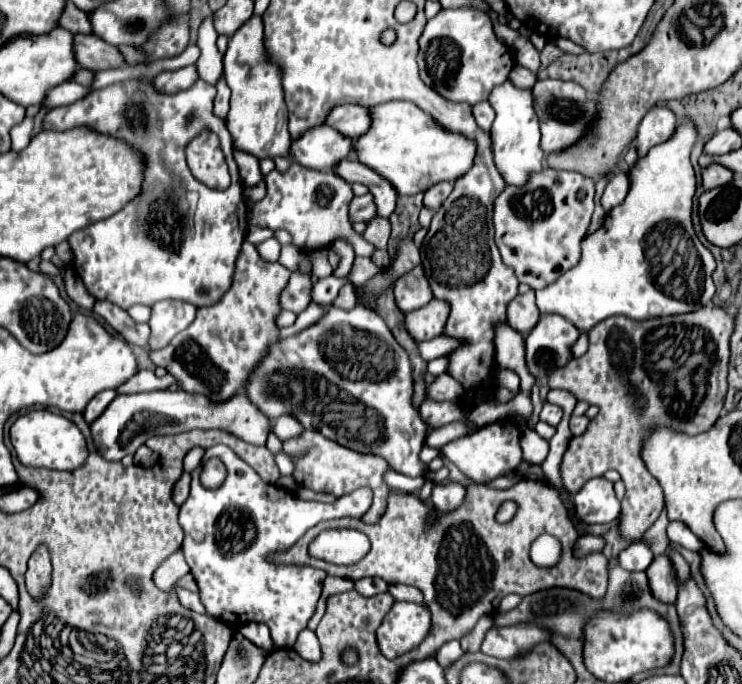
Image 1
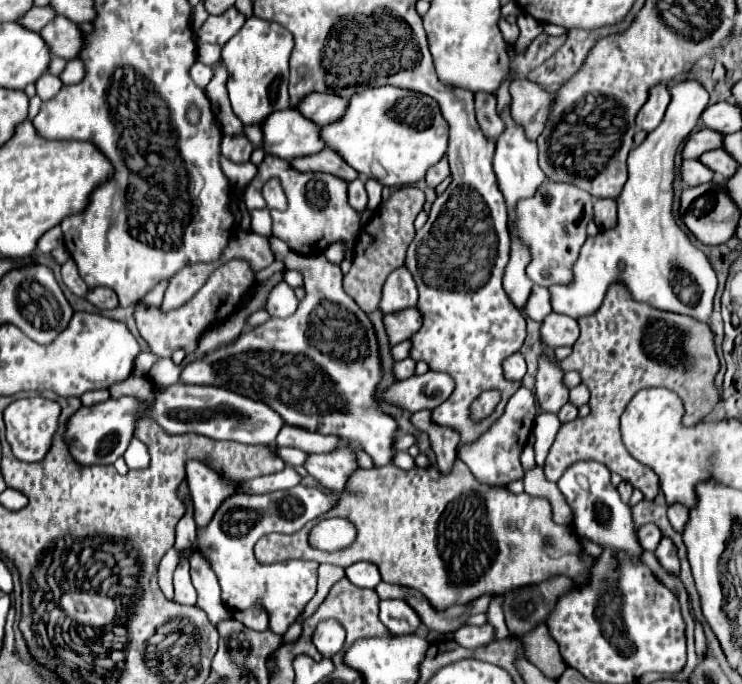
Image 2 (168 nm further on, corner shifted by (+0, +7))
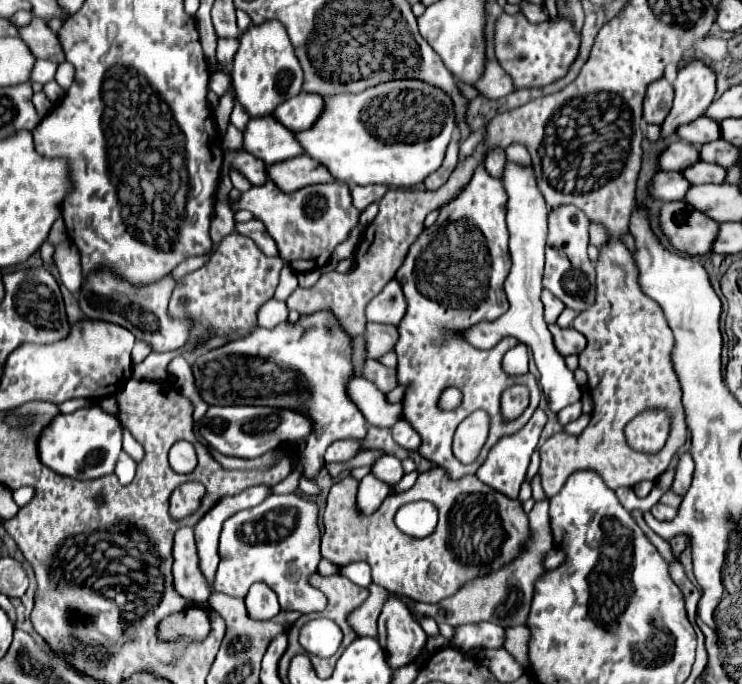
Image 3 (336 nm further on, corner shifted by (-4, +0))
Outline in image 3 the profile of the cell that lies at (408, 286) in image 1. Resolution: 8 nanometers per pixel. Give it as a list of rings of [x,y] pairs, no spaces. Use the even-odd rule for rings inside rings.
[[[391,280],[375,298],[367,304],[365,318],[367,322],[377,324],[393,324],[397,326],[405,316],[405,298],[401,294],[401,286],[397,280]]]

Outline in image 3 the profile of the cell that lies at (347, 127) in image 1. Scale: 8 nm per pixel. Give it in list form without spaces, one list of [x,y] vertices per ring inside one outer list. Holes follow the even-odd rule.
[[[301,92],[287,102],[279,104],[273,112],[273,118],[281,122],[285,128],[297,132],[305,130],[305,126],[313,126],[313,118],[321,112],[321,96]]]

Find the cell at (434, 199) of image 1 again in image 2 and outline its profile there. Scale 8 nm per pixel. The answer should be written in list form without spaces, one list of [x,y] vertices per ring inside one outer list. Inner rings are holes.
[[[441,159],[441,163],[437,163],[437,165],[433,165],[431,169],[429,169],[429,175],[425,177],[425,181],[427,181],[427,185],[431,187],[431,189],[435,189],[441,181],[445,181],[449,177],[449,165],[447,165],[447,159]]]

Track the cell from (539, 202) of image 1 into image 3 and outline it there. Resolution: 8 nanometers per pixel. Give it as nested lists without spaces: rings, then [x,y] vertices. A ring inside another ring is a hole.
[[[559,206],[549,214],[549,238],[545,256],[543,286],[549,288],[567,308],[585,312],[595,304],[595,268],[587,256],[589,222],[575,206]]]

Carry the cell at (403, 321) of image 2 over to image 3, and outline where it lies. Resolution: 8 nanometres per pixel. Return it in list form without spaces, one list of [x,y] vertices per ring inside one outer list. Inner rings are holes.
[[[369,322],[365,326],[365,358],[379,358],[397,342],[397,326],[381,326]]]

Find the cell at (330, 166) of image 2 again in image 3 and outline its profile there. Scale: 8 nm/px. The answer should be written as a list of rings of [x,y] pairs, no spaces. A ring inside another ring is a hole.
[[[305,154],[269,166],[267,174],[269,174],[269,180],[283,192],[295,192],[303,186],[323,184],[333,180],[329,178],[327,170],[319,162],[313,162],[313,158]]]

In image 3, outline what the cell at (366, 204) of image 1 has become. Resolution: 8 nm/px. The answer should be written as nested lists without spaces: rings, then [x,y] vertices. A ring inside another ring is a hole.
[[[351,186],[353,206],[357,206],[357,210],[363,212],[369,204],[379,202],[387,190],[387,186]]]

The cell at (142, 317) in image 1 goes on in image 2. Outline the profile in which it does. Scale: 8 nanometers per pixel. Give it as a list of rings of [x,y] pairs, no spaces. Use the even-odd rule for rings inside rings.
[[[161,283],[157,287],[153,287],[153,291],[149,291],[149,295],[145,295],[141,301],[147,305],[147,307],[159,307],[161,301],[163,301],[163,291],[165,291],[167,283]]]

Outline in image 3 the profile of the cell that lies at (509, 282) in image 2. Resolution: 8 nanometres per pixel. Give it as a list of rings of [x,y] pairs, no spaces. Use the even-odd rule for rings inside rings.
[[[505,166],[503,174],[503,186],[509,196],[509,212],[507,212],[507,226],[509,226],[509,250],[511,250],[511,272],[505,282],[505,292],[509,298],[511,308],[493,322],[479,322],[473,328],[465,330],[461,334],[463,340],[467,340],[475,348],[493,348],[499,338],[503,336],[515,336],[519,342],[527,344],[531,348],[535,364],[539,368],[539,384],[547,398],[547,404],[553,412],[559,412],[561,408],[579,402],[581,400],[581,388],[573,378],[573,372],[565,366],[565,358],[555,350],[551,332],[547,330],[547,324],[543,320],[543,302],[541,302],[541,278],[543,278],[543,260],[545,260],[545,240],[547,240],[547,206],[545,198],[541,198],[541,192],[537,192],[537,184],[533,182],[533,170],[523,166]]]

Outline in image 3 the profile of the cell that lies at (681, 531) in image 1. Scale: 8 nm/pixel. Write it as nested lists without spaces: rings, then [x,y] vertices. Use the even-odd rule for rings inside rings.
[[[657,502],[657,504],[651,508],[651,514],[653,514],[657,520],[673,520],[675,514],[677,514],[677,510],[671,508],[671,506],[665,506],[665,504],[661,504],[661,502]]]

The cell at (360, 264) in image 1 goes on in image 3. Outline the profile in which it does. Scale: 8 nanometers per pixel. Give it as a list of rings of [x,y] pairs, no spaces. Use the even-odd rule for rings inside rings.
[[[267,180],[263,186],[253,186],[243,192],[239,200],[227,202],[231,210],[249,210],[257,220],[265,224],[269,236],[277,242],[279,258],[297,274],[325,266],[335,246],[341,244],[357,226],[361,214],[352,204],[349,186],[341,182],[305,186],[297,192],[285,194]]]

